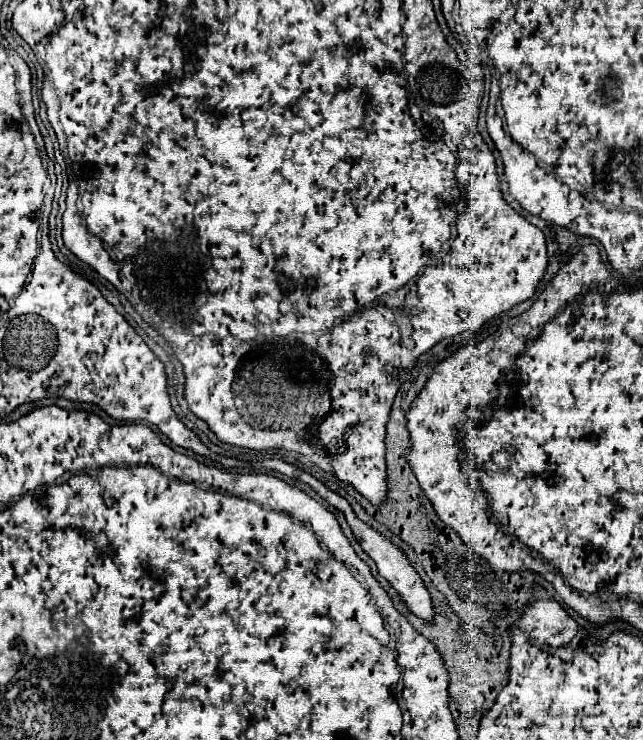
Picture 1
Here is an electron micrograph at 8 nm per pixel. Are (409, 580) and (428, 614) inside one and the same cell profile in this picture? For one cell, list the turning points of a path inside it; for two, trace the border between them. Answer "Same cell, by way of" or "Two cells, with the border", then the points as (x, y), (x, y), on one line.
Same cell, by way of (410, 599)

